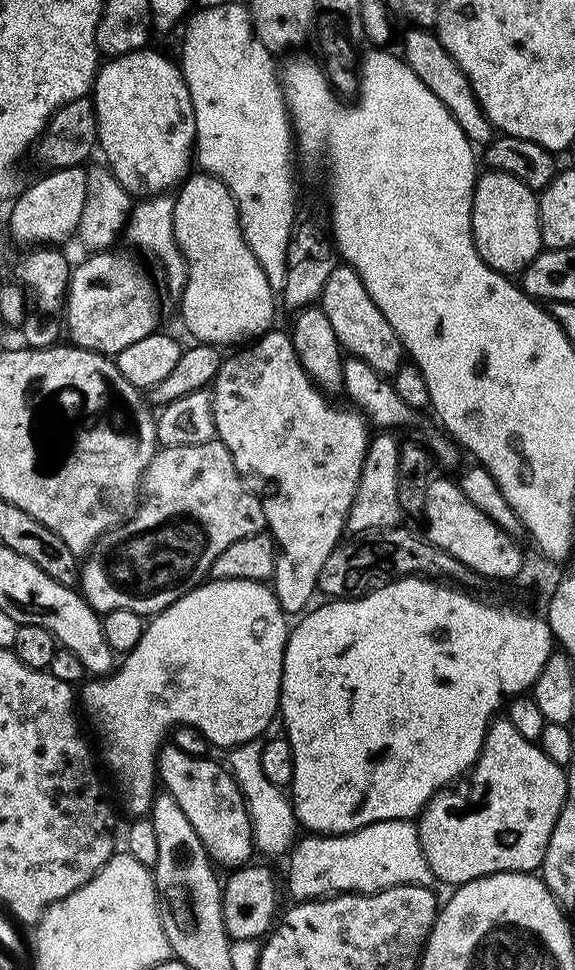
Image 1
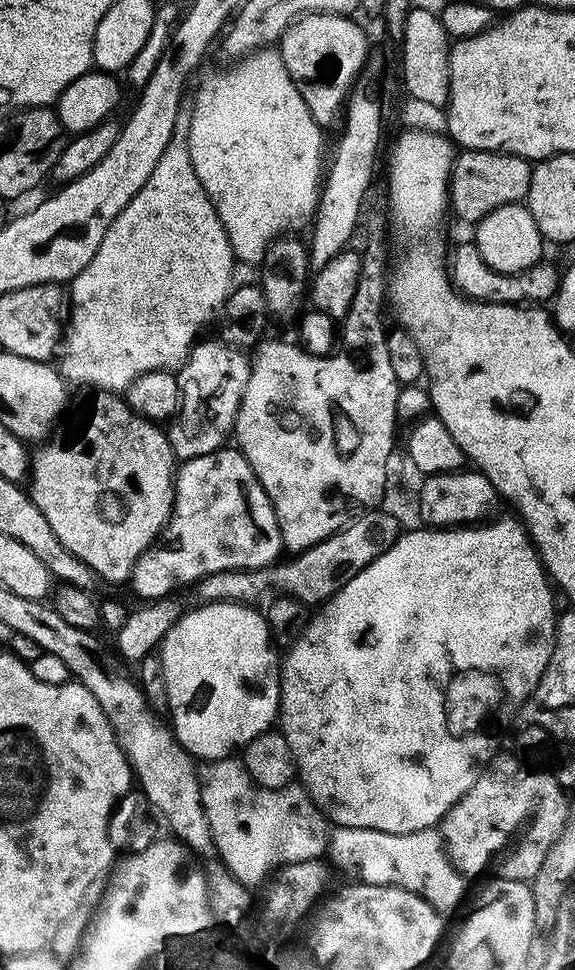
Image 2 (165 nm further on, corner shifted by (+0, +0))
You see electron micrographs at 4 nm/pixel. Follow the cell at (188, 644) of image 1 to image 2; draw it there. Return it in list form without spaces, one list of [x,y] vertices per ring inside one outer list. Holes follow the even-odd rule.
[[[227,602],[222,604],[201,604],[193,607],[193,609],[193,612],[185,611],[173,622],[170,630],[164,635],[164,639],[159,645],[158,653],[162,662],[162,670],[164,671],[166,690],[169,692],[169,702],[174,709],[174,713],[176,712],[174,731],[177,740],[183,743],[193,758],[222,760],[225,757],[231,757],[235,753],[232,752],[235,748],[236,751],[242,750],[251,740],[269,731],[277,723],[280,715],[280,674],[282,668],[278,663],[278,656],[276,660],[275,650],[272,649],[274,636],[270,631],[270,625],[263,611],[246,604],[230,604]]]

